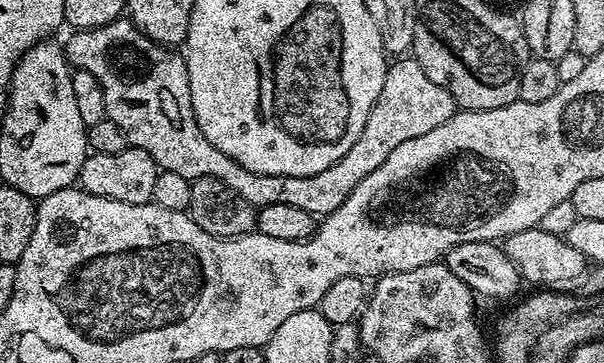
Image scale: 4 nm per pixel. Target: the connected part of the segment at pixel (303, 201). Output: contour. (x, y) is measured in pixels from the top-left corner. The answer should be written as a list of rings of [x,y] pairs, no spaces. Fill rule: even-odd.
[[[118,18],[109,24],[104,24],[98,28],[82,28],[72,33],[69,44],[64,45],[66,57],[74,69],[92,74],[99,81],[99,86],[103,90],[103,98],[105,99],[105,115],[108,119],[115,122],[115,126],[119,126],[119,130],[123,130],[126,141],[132,147],[143,150],[147,154],[151,154],[151,158],[157,164],[158,169],[171,174],[183,174],[183,178],[187,178],[190,182],[199,178],[215,178],[219,182],[223,182],[223,186],[227,186],[227,190],[235,190],[235,194],[239,194],[239,198],[243,198],[243,202],[247,202],[254,210],[260,210],[267,206],[295,206],[299,210],[307,210],[315,218],[324,218],[330,216],[335,210],[339,210],[339,206],[343,206],[343,202],[347,202],[347,198],[355,190],[355,186],[359,186],[361,182],[369,174],[375,170],[379,170],[379,166],[383,166],[383,162],[387,162],[391,152],[395,150],[395,146],[403,146],[403,142],[407,142],[410,138],[419,138],[419,134],[427,134],[427,130],[435,130],[435,126],[443,126],[443,122],[447,122],[447,118],[451,118],[453,113],[458,111],[458,106],[451,98],[451,94],[443,86],[435,86],[435,82],[431,82],[431,78],[427,78],[427,74],[423,74],[423,66],[419,66],[419,62],[412,58],[397,58],[397,60],[388,65],[383,78],[383,90],[379,94],[379,98],[375,102],[375,106],[371,106],[371,114],[367,114],[367,126],[363,126],[363,134],[359,134],[359,142],[355,142],[355,146],[351,146],[351,150],[347,154],[343,154],[343,158],[339,158],[339,162],[335,162],[335,166],[327,166],[327,170],[323,170],[319,174],[311,174],[307,178],[291,178],[290,176],[272,176],[271,174],[255,174],[251,170],[247,170],[243,166],[239,166],[239,162],[235,162],[235,158],[227,158],[227,154],[223,154],[223,150],[215,150],[215,146],[211,146],[211,142],[207,142],[207,138],[203,138],[203,130],[199,130],[199,122],[193,113],[191,106],[191,86],[187,78],[187,66],[185,65],[184,55],[180,51],[174,50],[172,47],[164,44],[156,44],[149,36],[144,36],[141,31],[133,25],[132,19]]]

